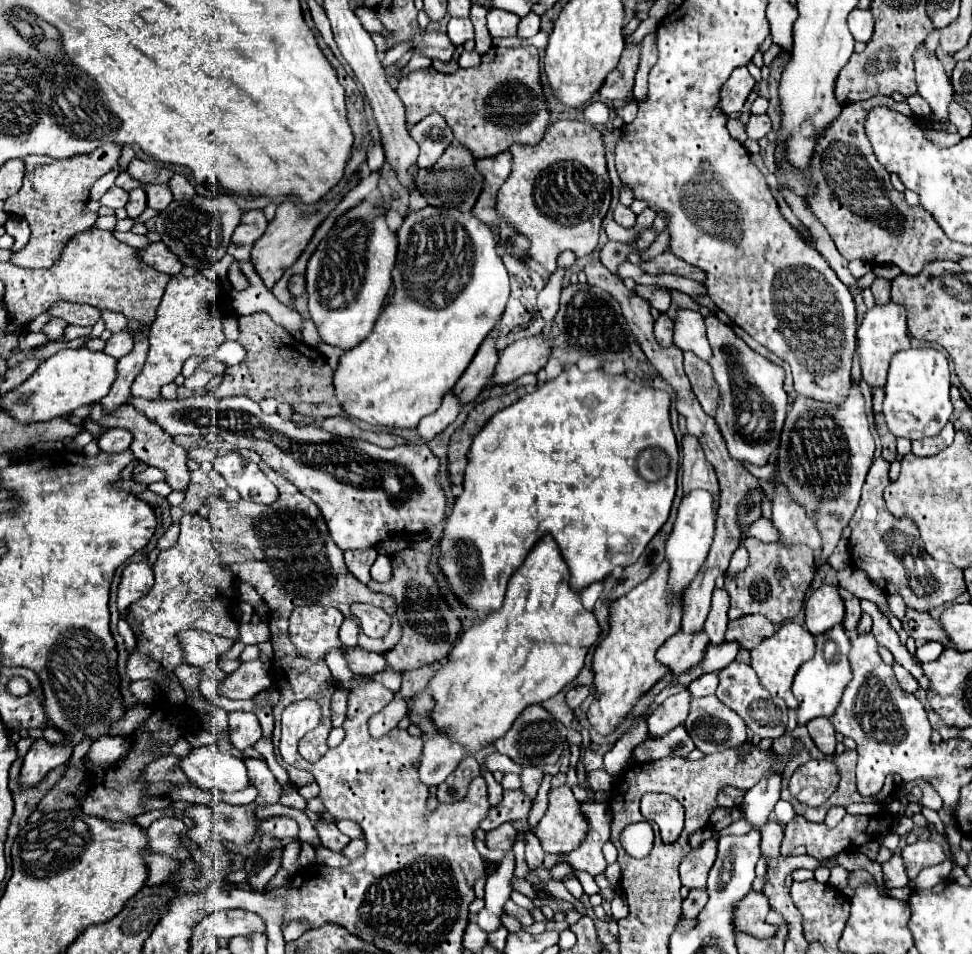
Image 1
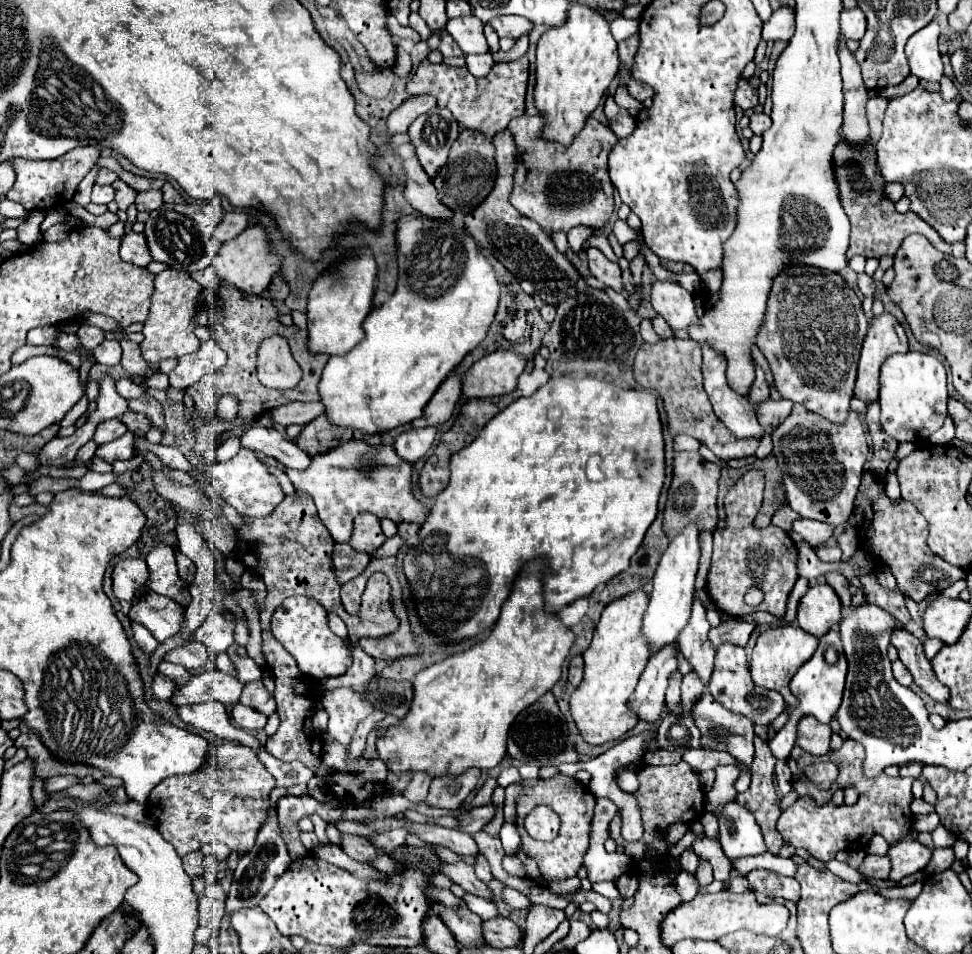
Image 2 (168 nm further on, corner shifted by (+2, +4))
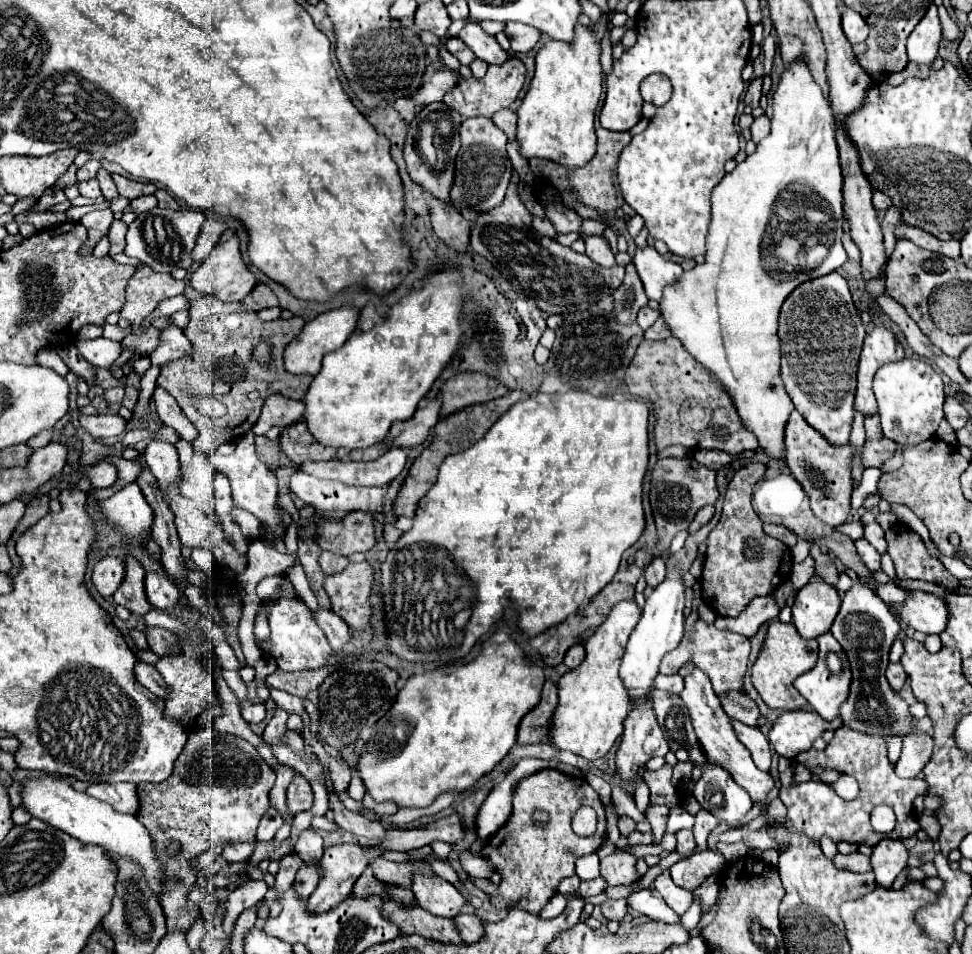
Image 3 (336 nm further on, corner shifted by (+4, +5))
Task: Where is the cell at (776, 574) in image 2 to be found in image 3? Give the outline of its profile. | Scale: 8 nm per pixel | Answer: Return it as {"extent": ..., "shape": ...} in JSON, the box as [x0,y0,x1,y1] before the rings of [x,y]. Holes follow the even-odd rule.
{"extent":[701,463,791,617],"shape":[[[749,463],[735,473],[725,493],[721,519],[707,537],[707,553],[701,575],[703,601],[723,617],[737,617],[753,597],[771,593],[791,571],[789,547],[765,535],[761,519],[751,507],[753,485],[763,477],[763,473],[765,465],[761,463]]]}

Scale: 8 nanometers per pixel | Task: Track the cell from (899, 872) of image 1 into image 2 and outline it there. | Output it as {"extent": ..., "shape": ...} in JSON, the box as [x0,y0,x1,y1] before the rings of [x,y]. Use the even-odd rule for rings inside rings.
{"extent":[857,856,891,880],"shape":[[[865,856],[863,864],[857,868],[861,874],[865,874],[869,880],[889,880],[891,874],[891,858],[887,856]]]}

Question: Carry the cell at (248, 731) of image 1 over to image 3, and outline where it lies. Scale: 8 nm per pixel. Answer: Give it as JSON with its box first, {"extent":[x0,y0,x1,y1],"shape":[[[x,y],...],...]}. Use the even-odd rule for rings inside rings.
{"extent":[241,705,265,723],"shape":[[[245,705],[241,715],[247,723],[261,723],[265,719],[265,705]]]}

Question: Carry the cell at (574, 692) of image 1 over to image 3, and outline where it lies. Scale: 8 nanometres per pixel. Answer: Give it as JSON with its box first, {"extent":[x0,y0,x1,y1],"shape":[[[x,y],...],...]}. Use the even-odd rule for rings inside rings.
{"extent":[565,645,585,669],"shape":[[[573,645],[573,647],[567,651],[567,655],[565,655],[565,665],[567,665],[569,669],[575,669],[575,667],[581,665],[583,659],[585,659],[585,647],[583,647],[583,645]]]}

